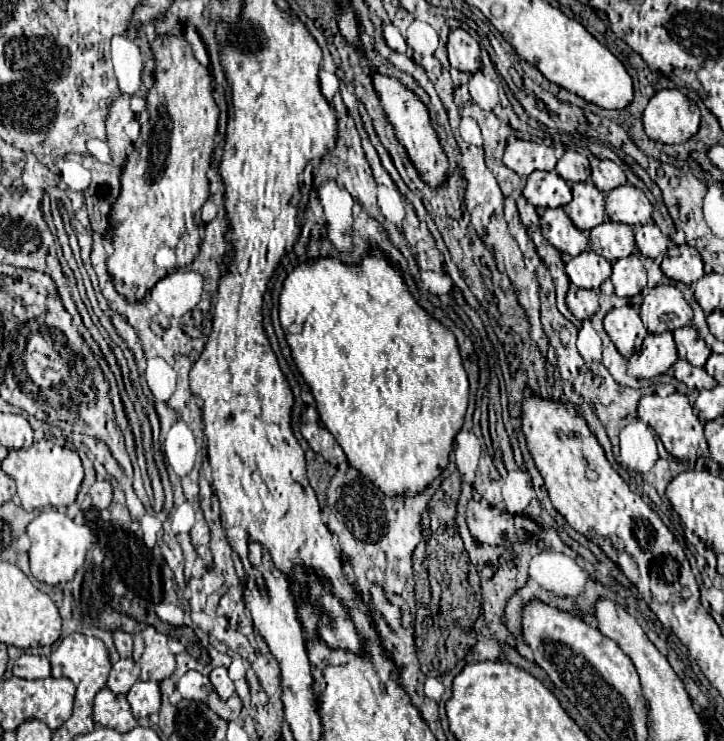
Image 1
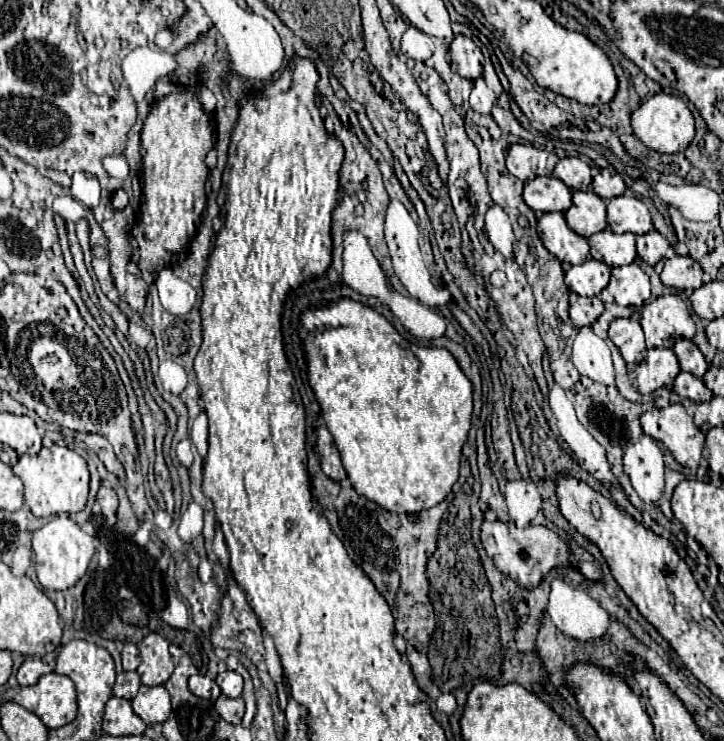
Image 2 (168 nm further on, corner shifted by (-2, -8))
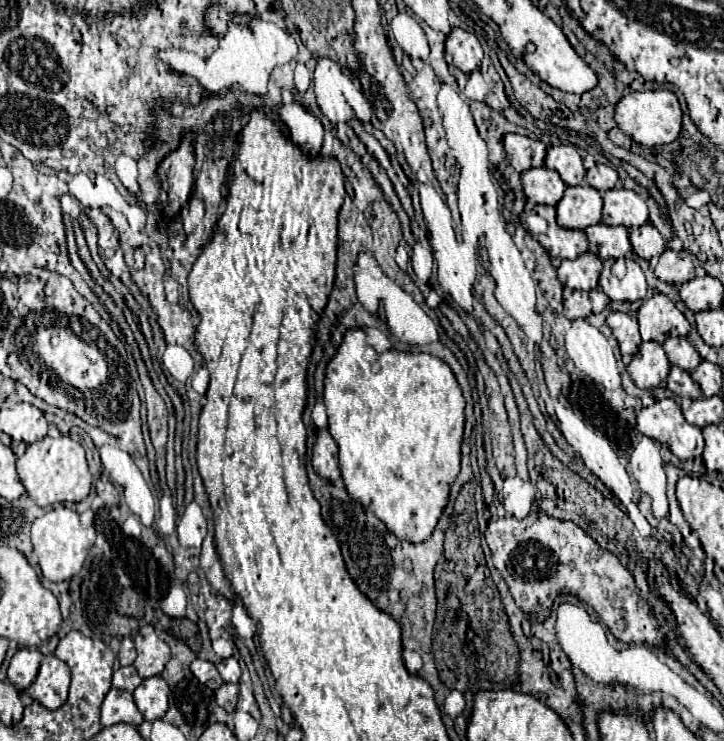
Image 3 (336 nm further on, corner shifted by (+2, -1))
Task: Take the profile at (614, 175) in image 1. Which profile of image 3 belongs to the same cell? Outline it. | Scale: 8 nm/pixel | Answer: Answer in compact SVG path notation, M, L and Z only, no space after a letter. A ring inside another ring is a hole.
M595 164L593 168L587 170L587 176L585 176L587 184L593 186L595 190L599 192L605 192L605 190L611 190L617 182L617 172L605 164Z

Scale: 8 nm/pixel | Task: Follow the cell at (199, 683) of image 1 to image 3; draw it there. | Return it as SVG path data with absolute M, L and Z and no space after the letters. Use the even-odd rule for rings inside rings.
M193 660L193 662L191 662L191 670L193 670L193 674L195 674L205 686L209 686L211 690L217 690L217 688L223 684L223 680L221 680L221 676L219 676L219 672L217 672L217 668L215 668L213 662Z

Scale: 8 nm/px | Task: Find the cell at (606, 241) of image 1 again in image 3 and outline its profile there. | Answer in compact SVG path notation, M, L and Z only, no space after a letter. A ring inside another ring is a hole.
M595 224L595 226L587 226L585 234L589 238L589 252L597 254L601 260L623 258L625 254L631 252L629 232L623 226Z

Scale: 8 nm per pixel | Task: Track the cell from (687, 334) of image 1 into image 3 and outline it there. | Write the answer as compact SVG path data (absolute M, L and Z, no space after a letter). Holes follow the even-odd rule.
M671 336L671 338L665 340L663 350L665 350L669 362L673 366L683 368L685 372L693 372L701 362L699 352L693 348L693 344L687 338L673 338Z

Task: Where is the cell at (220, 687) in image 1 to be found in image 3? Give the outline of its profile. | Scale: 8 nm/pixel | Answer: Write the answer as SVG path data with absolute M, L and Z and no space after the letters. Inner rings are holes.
M231 656L231 658L225 658L221 660L221 664L217 666L219 668L219 674L225 682L239 682L241 678L241 668L239 668L239 662Z

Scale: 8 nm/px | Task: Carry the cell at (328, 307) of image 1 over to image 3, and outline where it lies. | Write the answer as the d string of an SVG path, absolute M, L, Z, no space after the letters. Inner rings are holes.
M349 330L343 338L343 344L339 346L335 358L329 362L327 366L327 376L325 376L325 408L327 408L327 416L329 416L329 432L333 436L333 440L339 446L339 464L341 464L341 478L345 482L345 488L349 492L349 496L353 500L357 500L359 504L365 504L365 510L373 512L381 522L385 522L385 526L399 536L399 540L407 540L407 542L423 542L431 536L431 532L435 530L439 516L443 514L443 508L447 506L449 500L449 488L455 482L457 474L459 474L459 460L461 460L461 438L463 438L463 424L465 424L465 416L463 416L463 408L465 408L465 398L461 394L461 388L451 372L451 368L431 356L431 354L407 354L407 352L397 352L397 350L387 350L385 354L375 352L367 342L365 342L365 332L363 330ZM373 364L379 364L379 372L373 372Z

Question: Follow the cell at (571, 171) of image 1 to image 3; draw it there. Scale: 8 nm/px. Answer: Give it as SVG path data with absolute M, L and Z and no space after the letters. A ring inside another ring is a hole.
M559 144L551 146L545 156L545 166L549 170L559 172L563 182L567 186L577 186L585 178L585 168L579 152L575 150L573 144Z

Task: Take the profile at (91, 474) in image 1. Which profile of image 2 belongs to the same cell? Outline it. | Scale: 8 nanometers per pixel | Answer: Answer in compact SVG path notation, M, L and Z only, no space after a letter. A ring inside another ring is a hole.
M88 463L90 489L87 506L74 514L59 513L51 517L47 525L33 533L33 551L35 551L35 573L39 583L49 591L65 591L73 587L87 571L95 555L96 530L90 522L92 506L101 484L95 463Z

